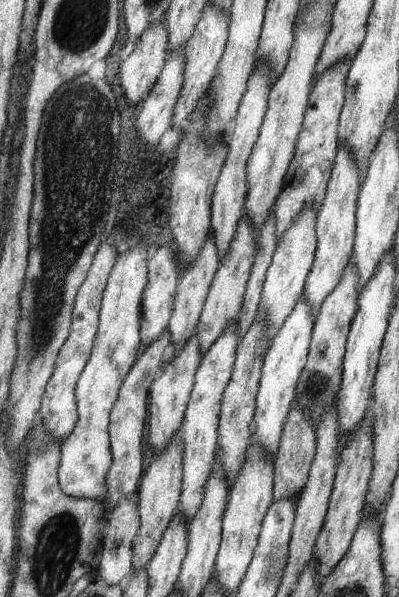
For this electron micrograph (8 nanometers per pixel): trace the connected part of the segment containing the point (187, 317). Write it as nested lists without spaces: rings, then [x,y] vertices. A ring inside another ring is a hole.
[[[209,235],[204,241],[203,248],[199,250],[199,256],[189,267],[184,265],[184,277],[179,282],[179,292],[175,298],[175,308],[171,321],[168,325],[171,334],[170,356],[177,357],[183,350],[187,340],[194,333],[199,322],[199,314],[202,312],[211,281],[214,280],[215,272],[219,268],[219,258],[214,239]]]

